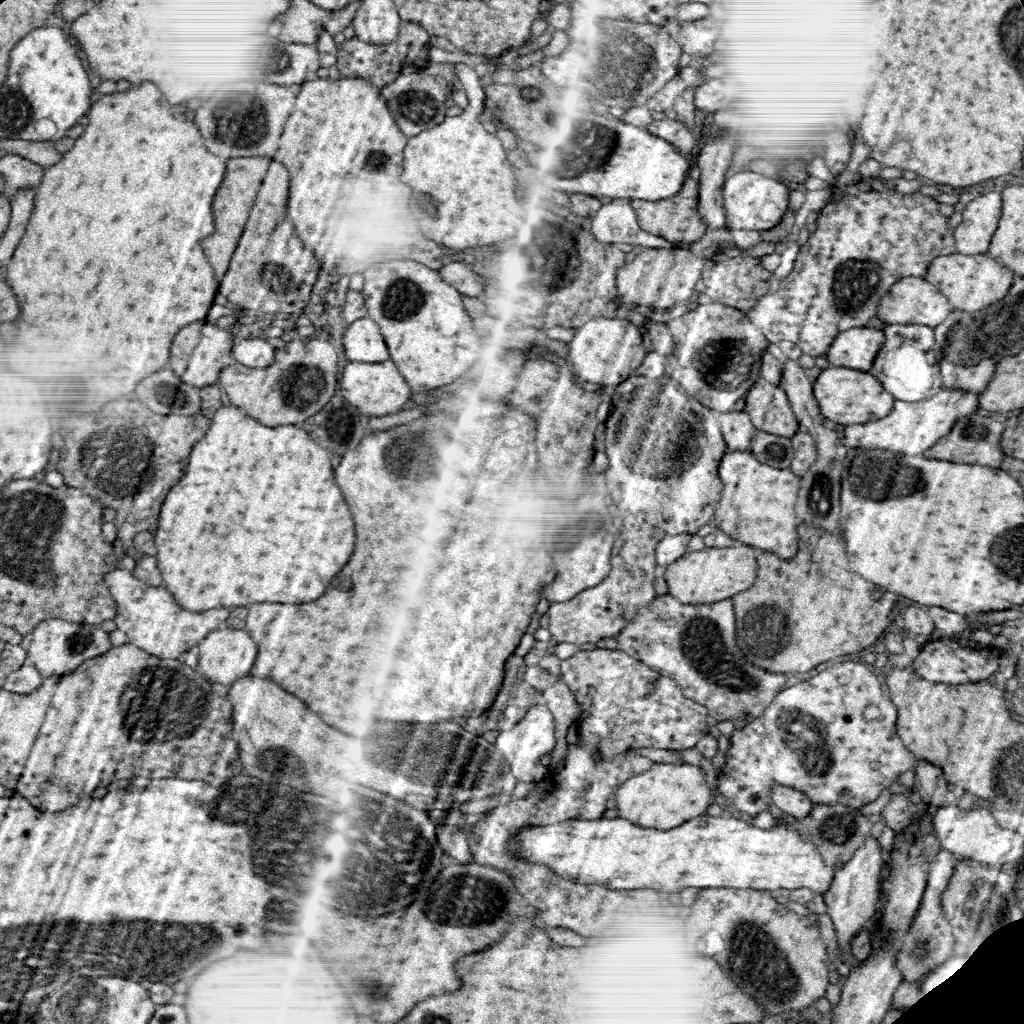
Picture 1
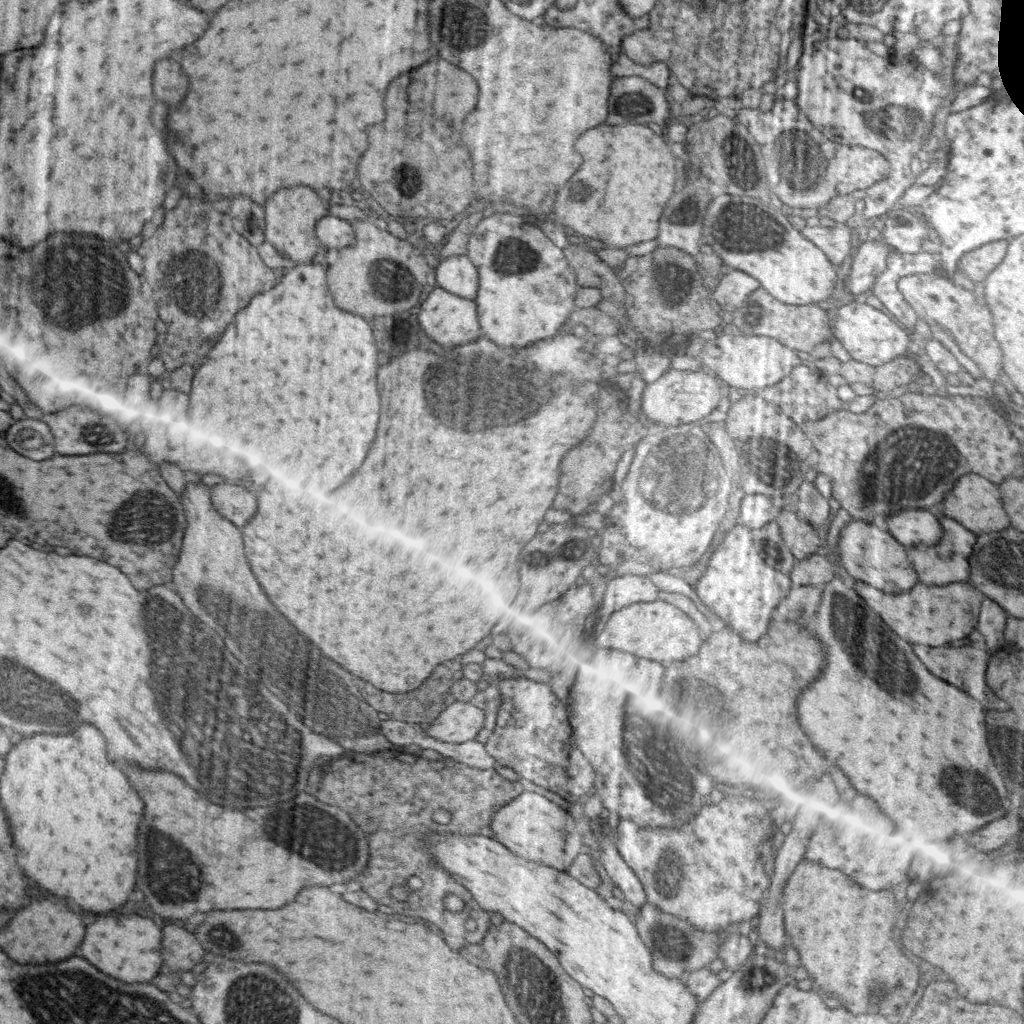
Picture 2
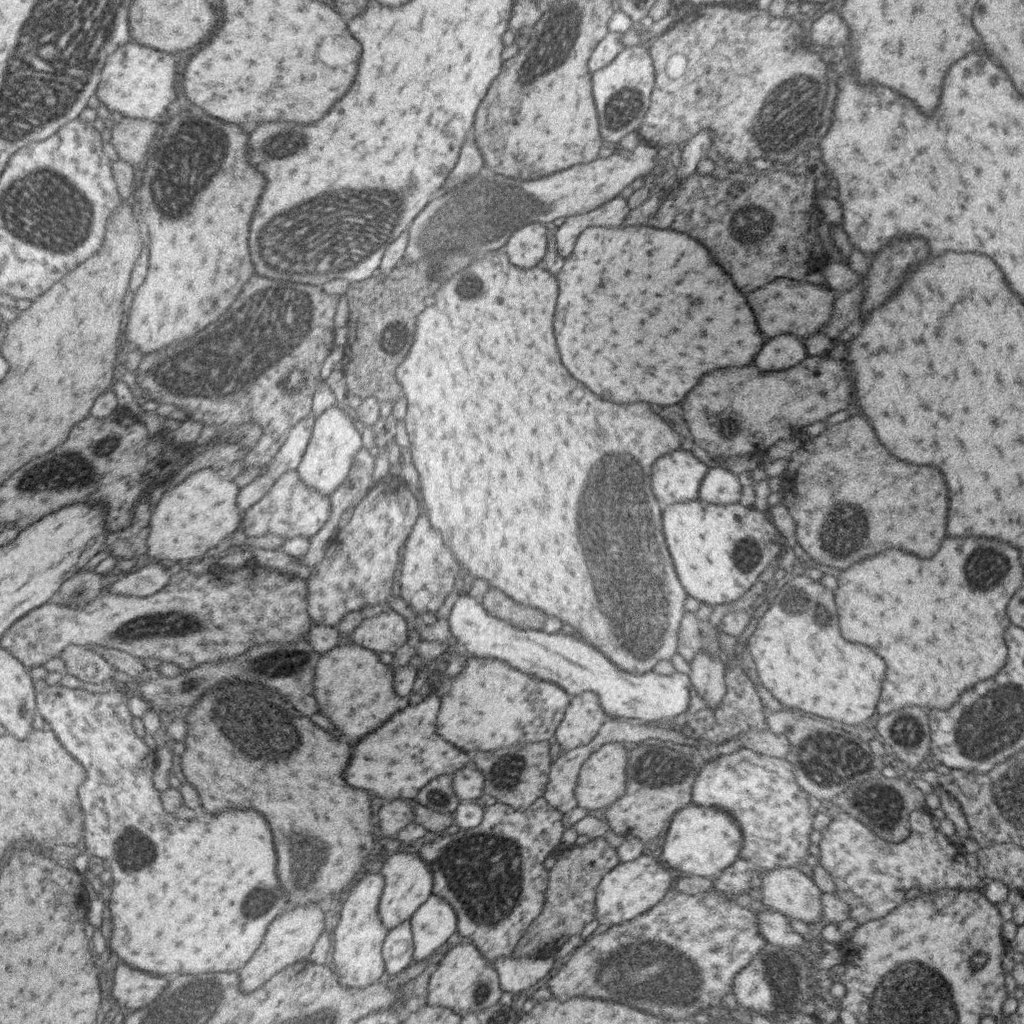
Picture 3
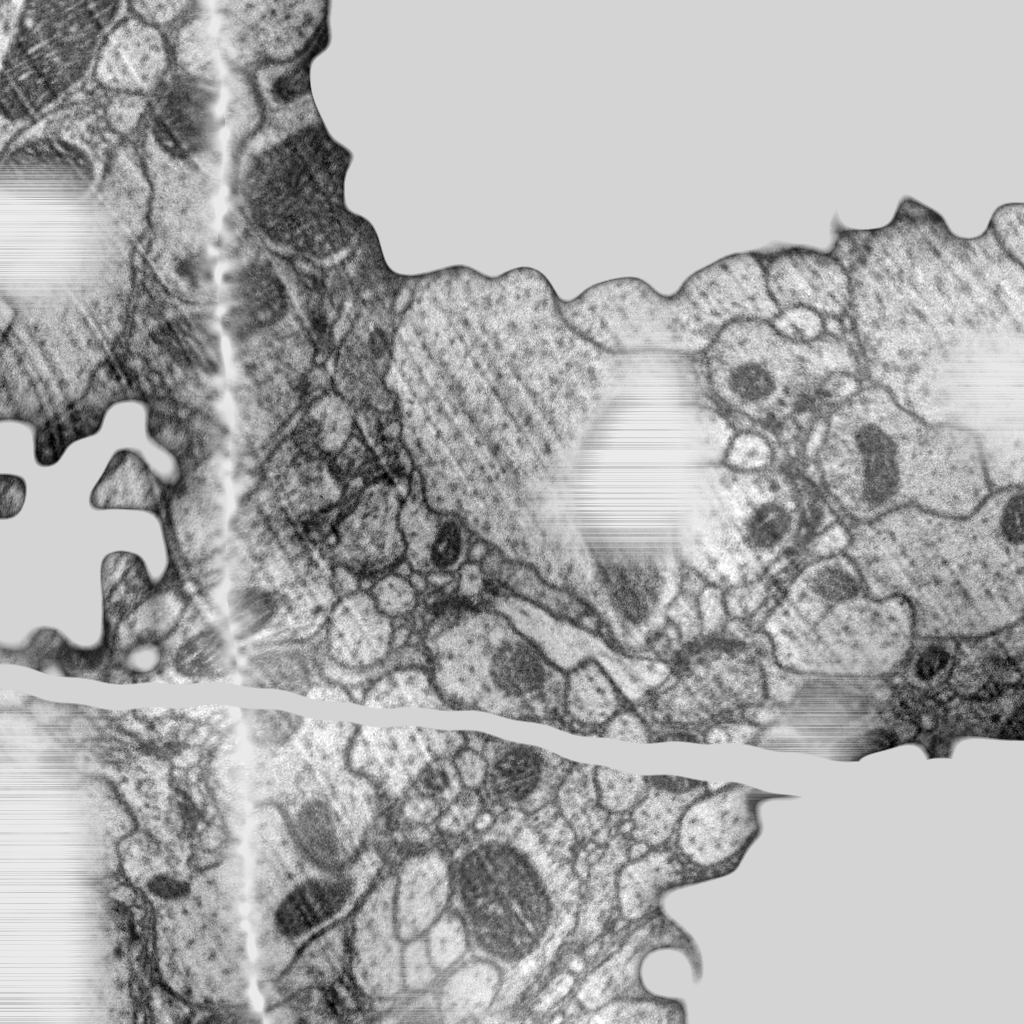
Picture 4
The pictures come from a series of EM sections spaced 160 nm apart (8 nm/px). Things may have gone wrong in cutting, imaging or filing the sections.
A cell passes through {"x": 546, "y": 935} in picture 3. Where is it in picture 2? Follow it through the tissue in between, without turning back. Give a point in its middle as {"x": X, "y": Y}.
{"x": 892, "y": 377}

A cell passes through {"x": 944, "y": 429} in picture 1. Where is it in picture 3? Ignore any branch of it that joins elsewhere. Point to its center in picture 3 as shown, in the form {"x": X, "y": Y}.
{"x": 358, "y": 955}

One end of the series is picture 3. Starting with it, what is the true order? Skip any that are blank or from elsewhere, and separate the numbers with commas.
3, 4, 2, 1

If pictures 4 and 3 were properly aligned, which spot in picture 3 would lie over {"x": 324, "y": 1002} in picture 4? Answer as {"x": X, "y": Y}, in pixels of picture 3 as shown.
{"x": 301, "y": 975}

